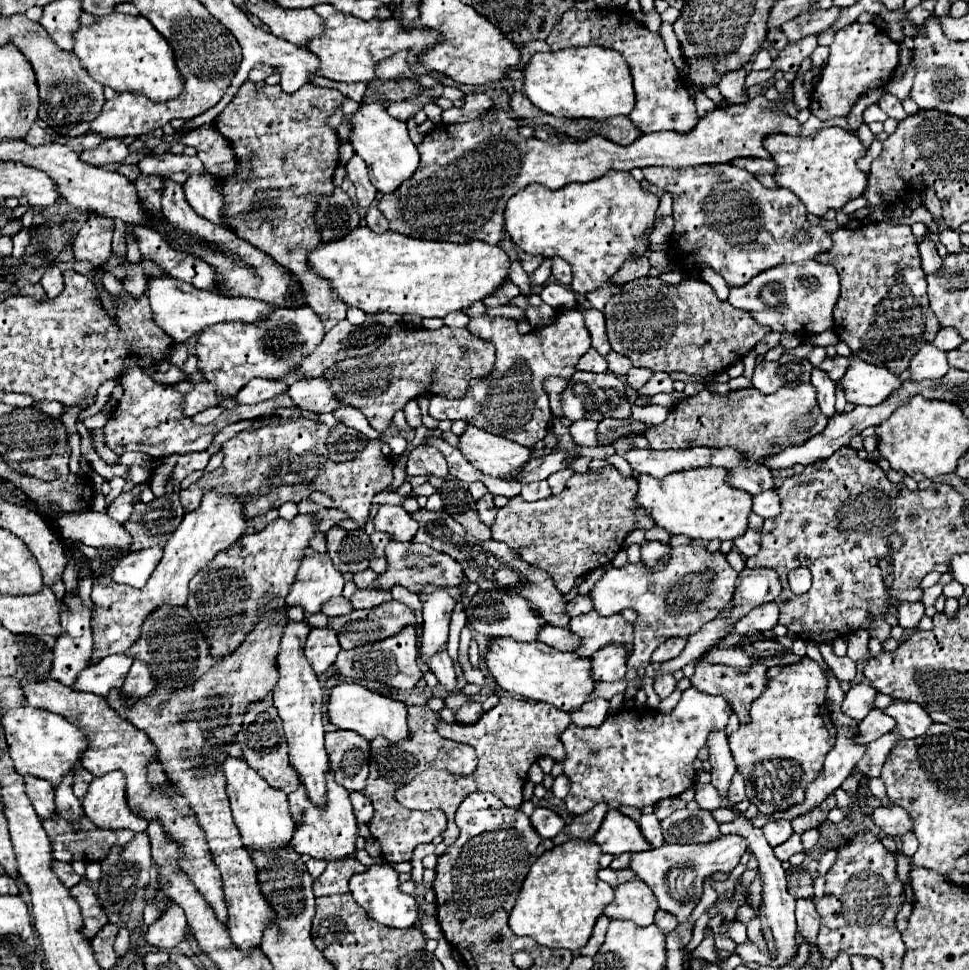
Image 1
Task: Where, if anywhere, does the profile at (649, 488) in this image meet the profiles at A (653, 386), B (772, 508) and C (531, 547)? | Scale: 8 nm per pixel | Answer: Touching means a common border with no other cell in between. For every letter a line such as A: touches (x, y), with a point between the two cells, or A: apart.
A: apart
B: touches (751, 503)
C: touches (640, 508)

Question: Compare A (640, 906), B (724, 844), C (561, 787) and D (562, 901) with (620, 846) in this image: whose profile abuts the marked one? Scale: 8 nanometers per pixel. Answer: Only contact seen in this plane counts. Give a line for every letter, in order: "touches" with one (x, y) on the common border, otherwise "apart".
A: apart
B: touches (640, 851)
C: apart
D: touches (597, 844)

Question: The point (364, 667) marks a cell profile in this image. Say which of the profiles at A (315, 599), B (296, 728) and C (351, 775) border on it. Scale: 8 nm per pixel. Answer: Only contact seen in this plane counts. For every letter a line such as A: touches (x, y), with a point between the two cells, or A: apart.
A: apart
B: apart
C: apart

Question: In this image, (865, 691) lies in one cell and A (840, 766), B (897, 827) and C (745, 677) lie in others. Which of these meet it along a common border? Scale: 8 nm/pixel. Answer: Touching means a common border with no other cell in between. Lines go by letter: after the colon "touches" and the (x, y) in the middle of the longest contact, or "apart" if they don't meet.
A: touches (843, 711)
B: apart
C: apart

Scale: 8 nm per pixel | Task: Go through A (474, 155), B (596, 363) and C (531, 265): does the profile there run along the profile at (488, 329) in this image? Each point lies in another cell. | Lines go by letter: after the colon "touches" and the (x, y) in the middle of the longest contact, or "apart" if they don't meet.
A: apart
B: touches (581, 357)
C: apart

